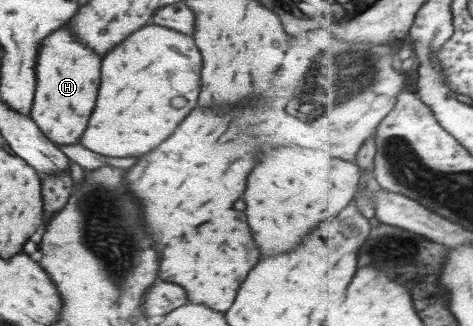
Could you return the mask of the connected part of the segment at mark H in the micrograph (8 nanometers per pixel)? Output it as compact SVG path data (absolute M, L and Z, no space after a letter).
M62 26L40 41L39 52L35 58L35 89L28 117L54 144L76 144L86 128L88 116L94 108L94 98L100 80L100 56L94 56L90 48L80 44L70 32L68 26Z

